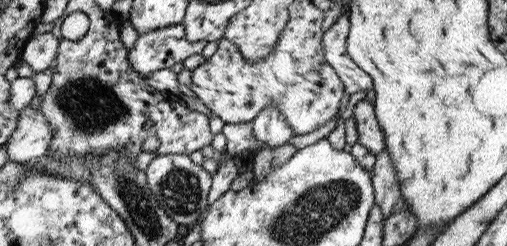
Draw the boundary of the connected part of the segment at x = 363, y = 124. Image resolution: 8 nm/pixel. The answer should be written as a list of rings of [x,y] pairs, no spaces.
[[[359,99],[354,106],[352,117],[355,118],[358,131],[358,143],[377,155],[386,147],[383,130],[377,121],[373,102]]]

